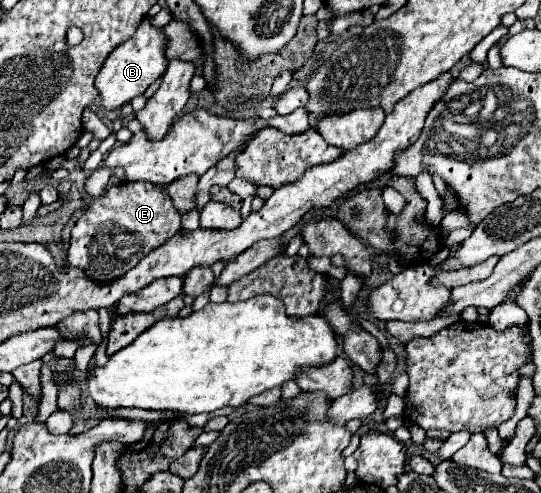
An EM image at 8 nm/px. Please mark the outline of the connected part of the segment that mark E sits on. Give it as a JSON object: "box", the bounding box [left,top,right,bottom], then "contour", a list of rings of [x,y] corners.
{"box":[67,182,181,282],"contour":[[[119,182],[111,188],[107,188],[105,194],[99,196],[73,226],[69,250],[67,250],[67,262],[69,262],[69,266],[81,268],[91,280],[109,282],[109,280],[125,274],[143,256],[147,256],[153,248],[161,246],[167,238],[171,238],[179,230],[181,230],[181,214],[173,208],[171,198],[167,194],[167,186],[149,184],[149,182]]]}

